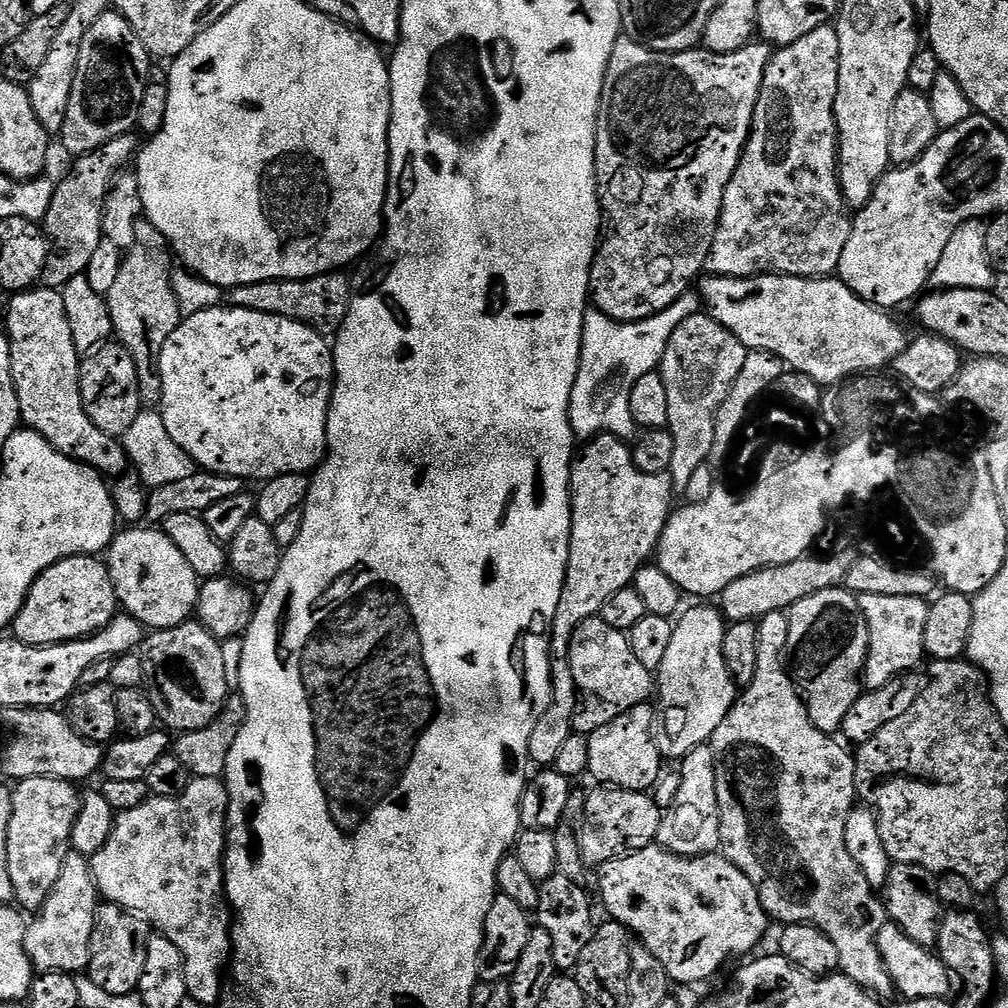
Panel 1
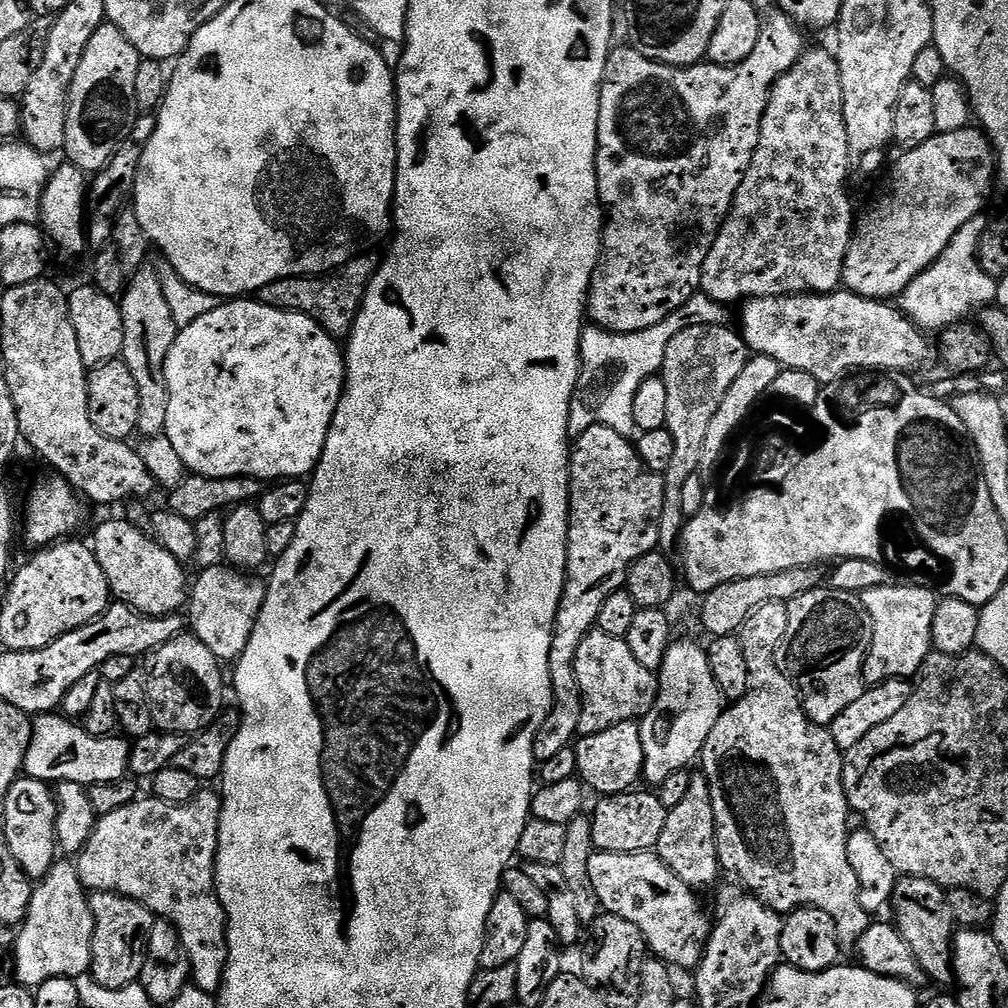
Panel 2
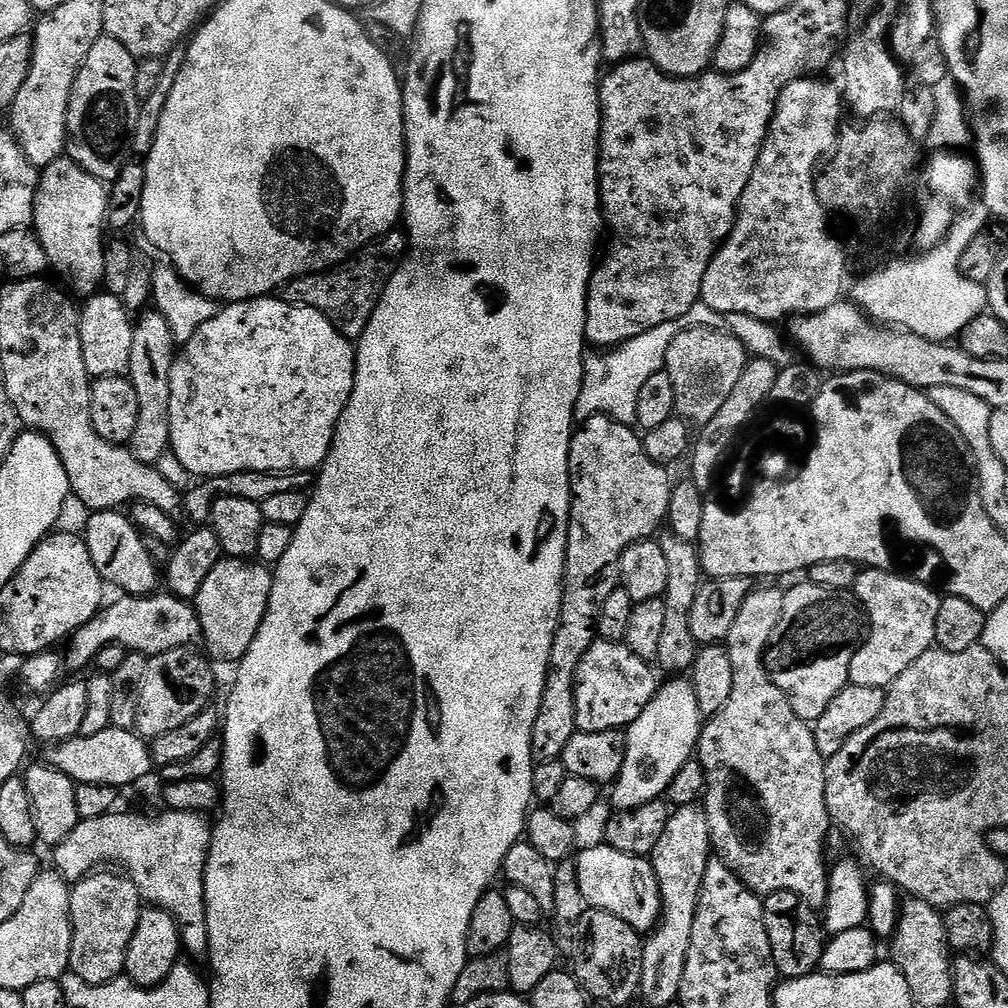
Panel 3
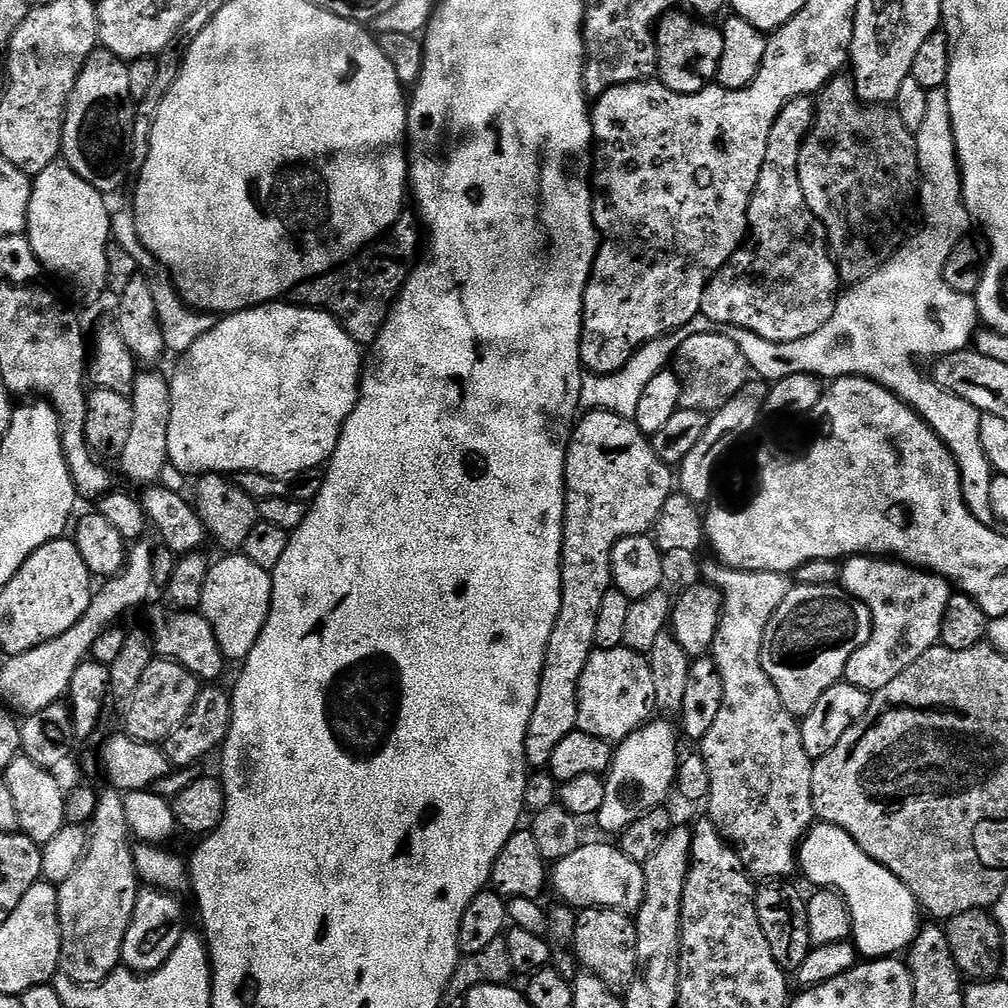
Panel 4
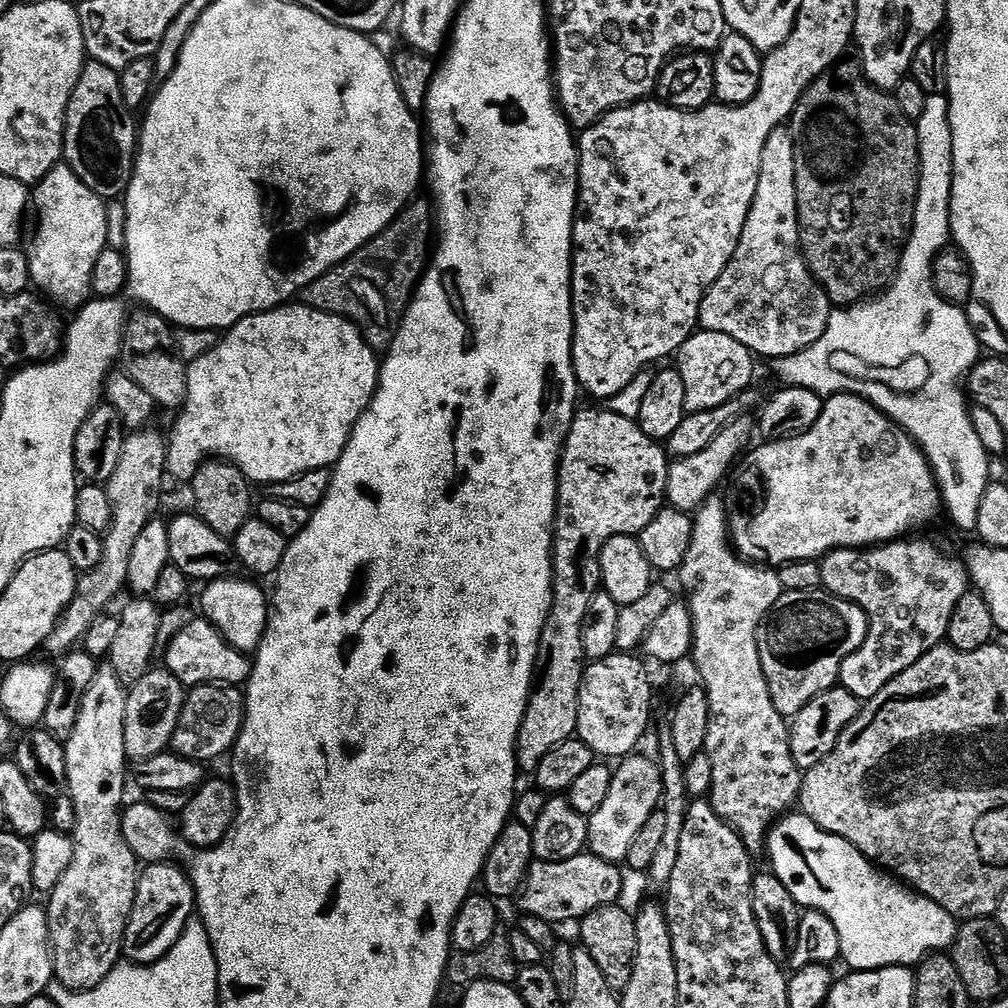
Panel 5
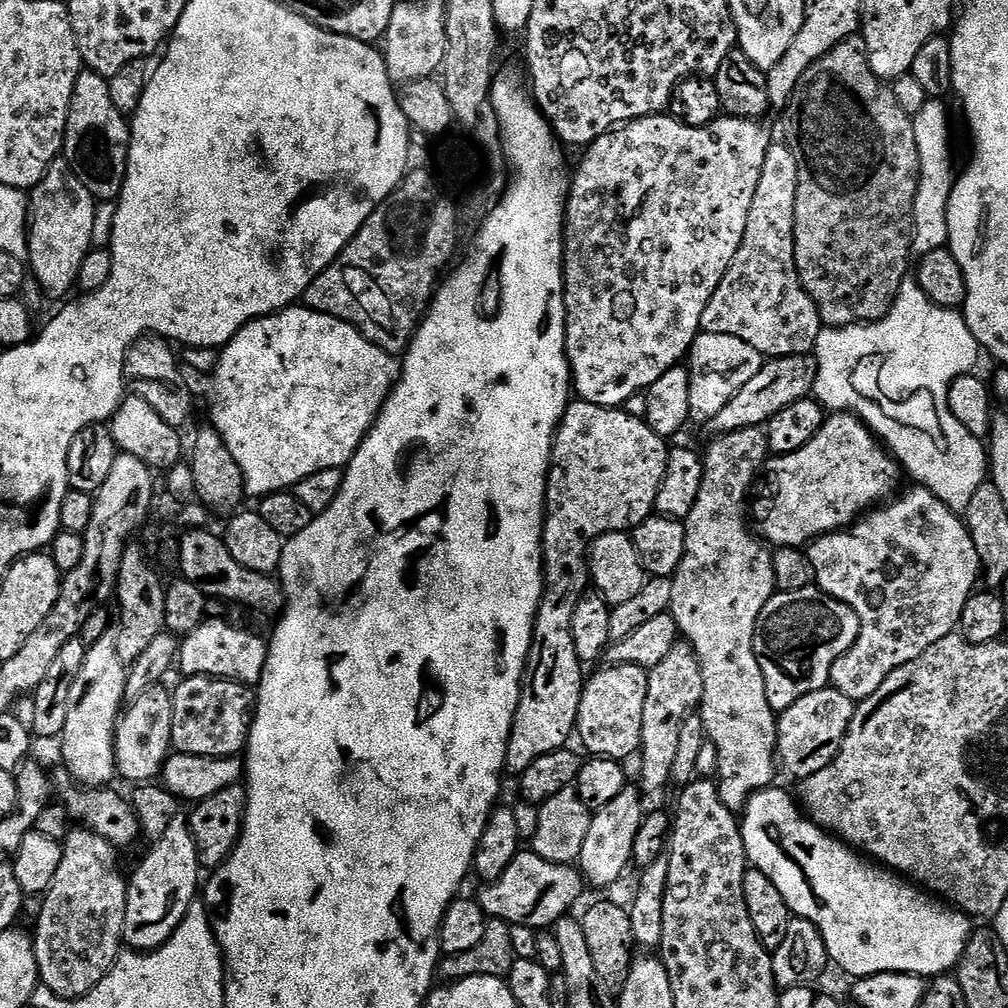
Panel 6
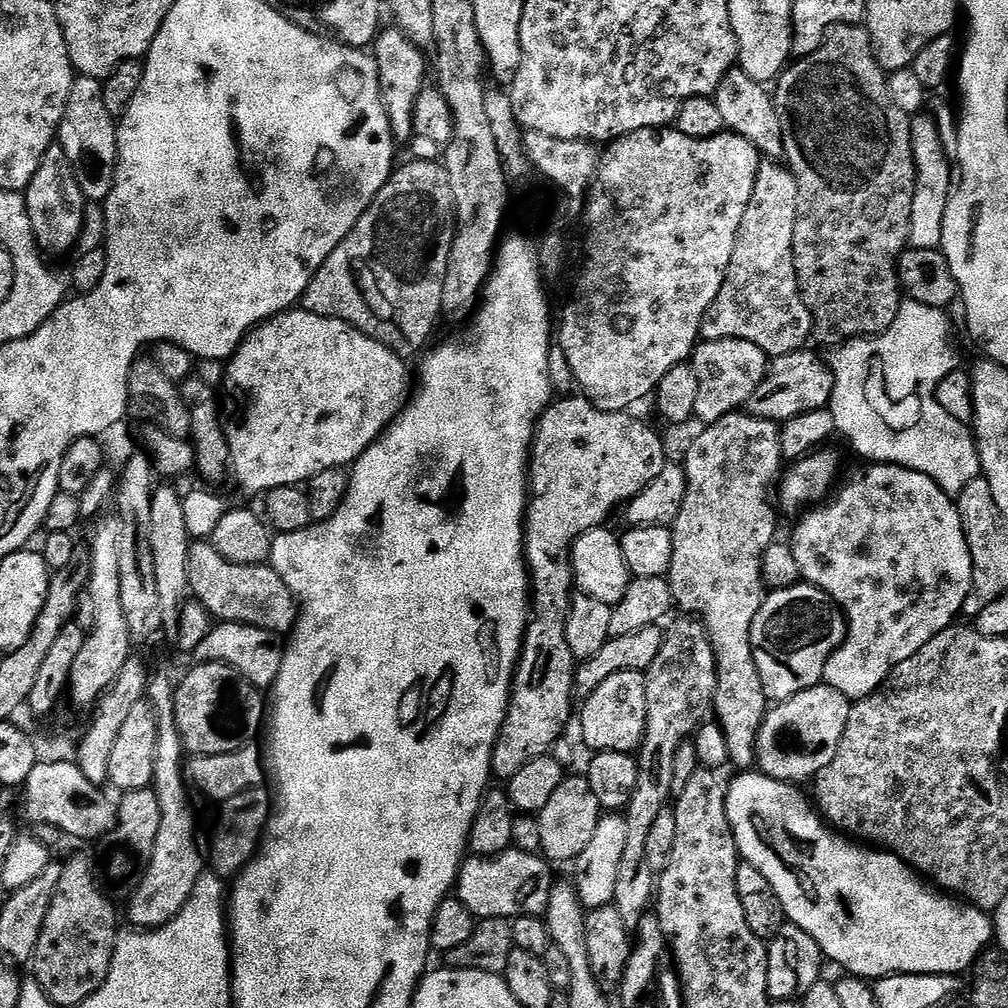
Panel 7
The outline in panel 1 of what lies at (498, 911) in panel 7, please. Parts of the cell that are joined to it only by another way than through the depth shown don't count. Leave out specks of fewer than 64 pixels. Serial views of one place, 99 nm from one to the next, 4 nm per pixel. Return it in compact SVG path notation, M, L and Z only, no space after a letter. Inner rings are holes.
M653 846L651 848L643 848L637 852L629 852L619 856L616 860L601 864L598 872L600 872L600 896L604 899L604 904L608 907L609 914L612 915L609 917L615 923L623 924L643 947L648 948L650 954L654 954L654 958L658 958L658 962L662 962L662 966L666 966L666 974L669 981L677 984L702 985L703 980L710 979L727 960L732 960L735 956L744 956L747 952L754 951L759 946L760 939L768 932L770 917L766 909L764 909L763 902L760 900L760 892L754 882L722 854L694 857L679 856L673 852L667 852L667 850L659 846Z

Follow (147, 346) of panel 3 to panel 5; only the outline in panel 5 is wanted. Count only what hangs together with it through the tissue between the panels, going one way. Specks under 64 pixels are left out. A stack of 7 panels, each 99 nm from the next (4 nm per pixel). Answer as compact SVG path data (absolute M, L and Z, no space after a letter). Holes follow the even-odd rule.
M129 431L124 437L122 458L118 458L118 467L106 485L108 505L112 508L112 521L102 536L100 561L88 572L79 573L74 598L70 598L66 610L46 641L46 648L52 652L67 654L73 651L83 641L86 630L90 630L90 626L94 626L94 622L98 622L98 618L111 609L108 607L111 606L112 599L121 589L125 589L130 554L138 534L142 533L146 525L160 512L162 474L166 471L168 450L165 437L150 431Z

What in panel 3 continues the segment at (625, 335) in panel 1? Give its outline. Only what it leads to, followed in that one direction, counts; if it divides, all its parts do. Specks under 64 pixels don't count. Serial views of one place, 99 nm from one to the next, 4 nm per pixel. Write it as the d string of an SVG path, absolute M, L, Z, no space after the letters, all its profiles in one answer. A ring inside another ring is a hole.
M697 302L682 318L674 322L662 322L662 326L654 326L654 330L646 330L646 334L638 334L638 338L630 338L615 348L597 351L597 356L585 355L582 386L576 399L575 419L583 422L592 416L609 416L620 424L635 425L638 414L638 393L642 385L654 374L664 371L666 350L670 350L670 342L691 328L705 328L722 334L730 334L738 338L755 359L769 364L784 366L789 363L789 345L775 332L773 325L767 320L759 320L750 315L730 314L710 310L703 302Z

